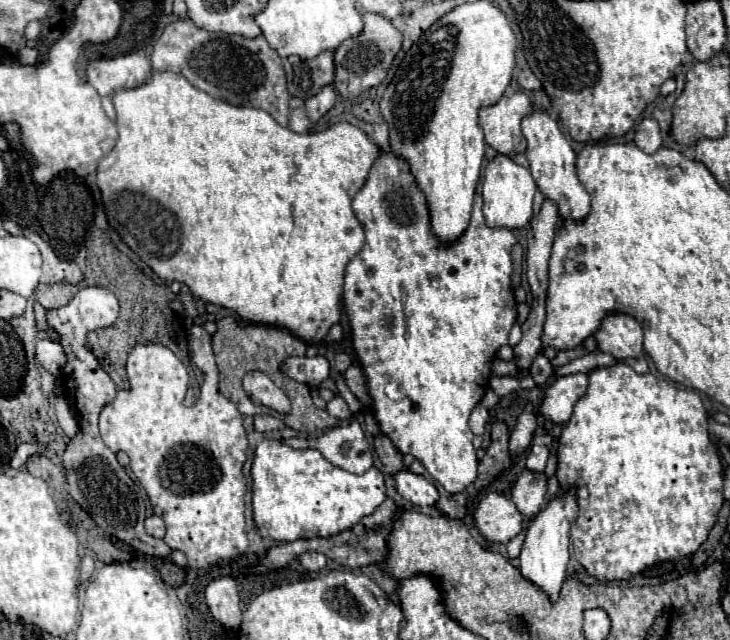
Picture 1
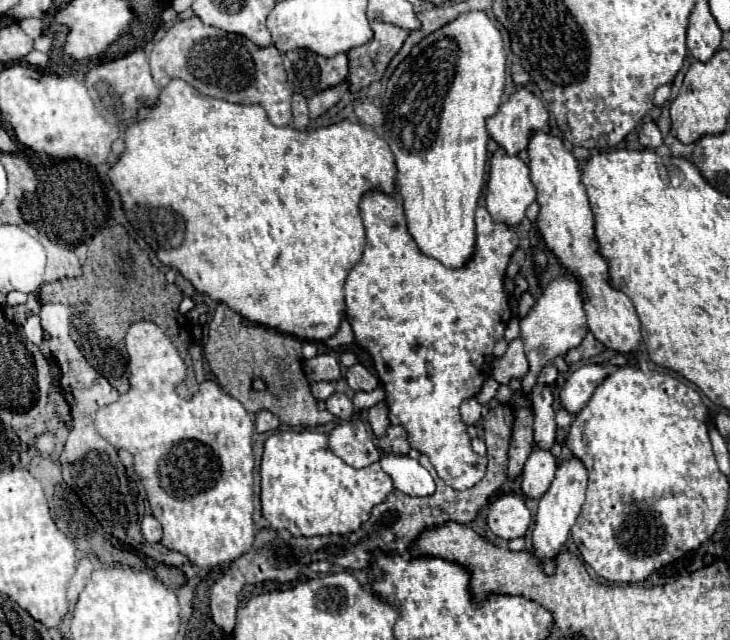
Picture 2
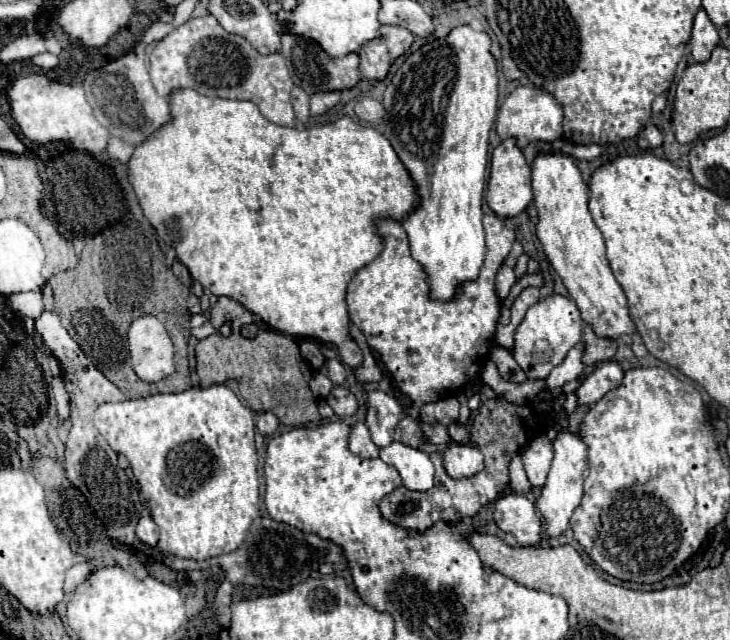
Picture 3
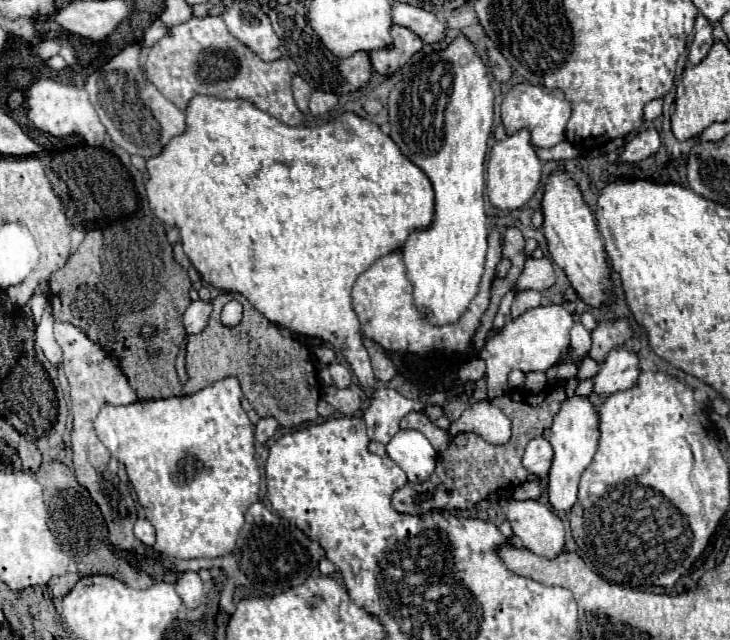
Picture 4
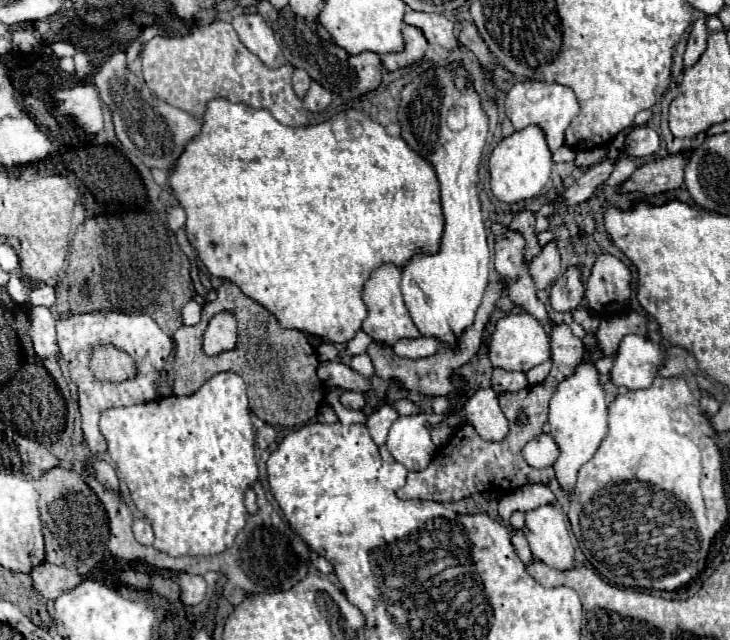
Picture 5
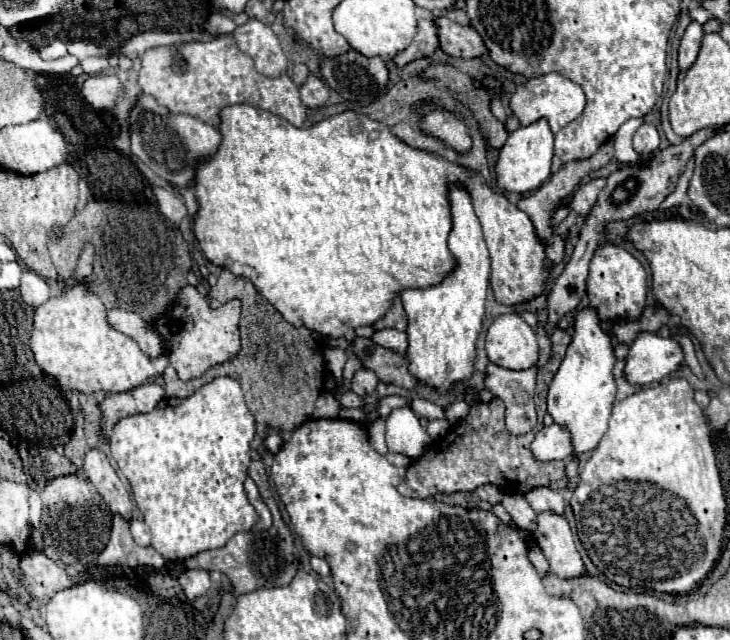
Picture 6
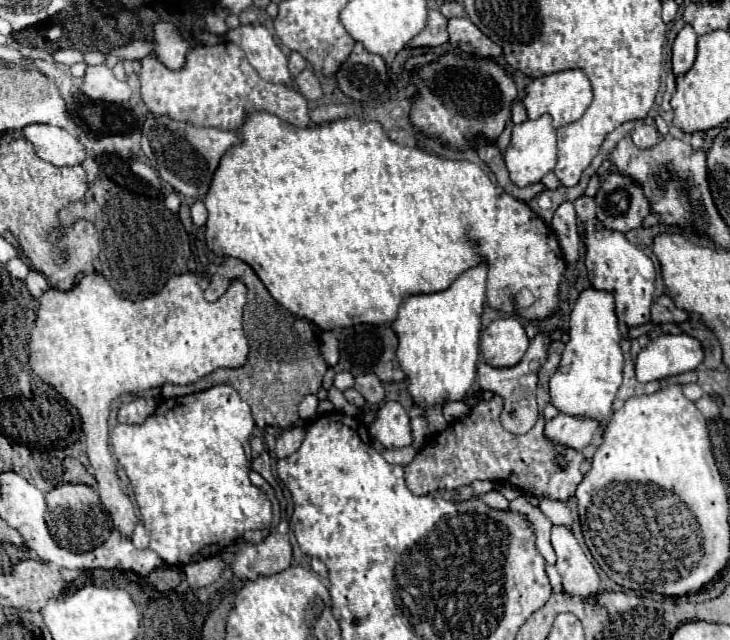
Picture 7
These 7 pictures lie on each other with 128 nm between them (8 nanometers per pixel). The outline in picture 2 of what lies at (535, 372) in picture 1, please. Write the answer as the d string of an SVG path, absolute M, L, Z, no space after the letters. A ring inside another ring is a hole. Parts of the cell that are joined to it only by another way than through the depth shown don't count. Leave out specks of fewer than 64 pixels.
M554 364L546 366L534 386L534 396L532 396L532 410L534 410L534 442L550 450L554 442L554 432L556 432L556 422L554 422L554 392L548 388L548 384L556 382L558 370Z

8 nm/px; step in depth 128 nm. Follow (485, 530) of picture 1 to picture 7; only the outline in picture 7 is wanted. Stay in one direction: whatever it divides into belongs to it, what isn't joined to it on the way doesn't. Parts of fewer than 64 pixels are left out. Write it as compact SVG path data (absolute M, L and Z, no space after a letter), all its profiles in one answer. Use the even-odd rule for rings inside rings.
M564 526L552 528L552 546L556 550L556 568L562 576L564 592L572 596L582 596L588 602L596 602L596 592L600 592L600 576L596 574L592 562L586 558L584 550Z

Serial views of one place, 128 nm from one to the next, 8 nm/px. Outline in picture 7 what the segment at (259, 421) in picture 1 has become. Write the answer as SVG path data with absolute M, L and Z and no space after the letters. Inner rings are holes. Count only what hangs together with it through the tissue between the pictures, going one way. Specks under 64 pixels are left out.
M304 424L284 430L284 434L276 440L276 454L278 454L278 458L288 458L290 454L294 454L300 448L300 444L302 444L304 434L306 434L306 426Z

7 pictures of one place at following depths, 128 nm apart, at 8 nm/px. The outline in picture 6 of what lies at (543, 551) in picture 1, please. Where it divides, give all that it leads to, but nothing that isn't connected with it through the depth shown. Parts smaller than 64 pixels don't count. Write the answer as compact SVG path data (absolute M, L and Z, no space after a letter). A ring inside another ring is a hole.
M582 308L574 320L574 336L566 358L548 388L548 412L556 424L562 424L572 432L574 456L594 450L608 430L608 418L616 396L616 380L612 374L614 364L614 346L610 334L600 326L598 312L594 308Z

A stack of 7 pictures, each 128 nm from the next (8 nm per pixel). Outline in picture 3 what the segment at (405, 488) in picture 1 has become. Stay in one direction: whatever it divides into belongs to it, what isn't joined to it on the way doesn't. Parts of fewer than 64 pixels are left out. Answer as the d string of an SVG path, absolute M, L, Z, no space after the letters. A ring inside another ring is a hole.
M392 442L386 448L380 448L380 458L400 472L402 484L406 488L422 492L432 488L434 466L424 450L412 448L402 442Z

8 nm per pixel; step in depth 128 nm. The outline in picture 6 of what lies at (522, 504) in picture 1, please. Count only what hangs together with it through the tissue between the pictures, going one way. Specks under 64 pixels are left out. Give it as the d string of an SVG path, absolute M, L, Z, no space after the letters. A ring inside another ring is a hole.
M552 424L552 426L544 426L534 442L532 442L532 454L542 460L564 460L572 456L572 438L570 432L564 430L560 424Z

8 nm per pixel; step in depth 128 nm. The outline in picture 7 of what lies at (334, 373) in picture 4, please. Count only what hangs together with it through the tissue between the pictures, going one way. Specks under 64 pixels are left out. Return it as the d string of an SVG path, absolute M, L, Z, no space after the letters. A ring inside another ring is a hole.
M376 374L358 376L354 388L366 398L368 404L380 404L384 400L384 388L382 382L376 378Z

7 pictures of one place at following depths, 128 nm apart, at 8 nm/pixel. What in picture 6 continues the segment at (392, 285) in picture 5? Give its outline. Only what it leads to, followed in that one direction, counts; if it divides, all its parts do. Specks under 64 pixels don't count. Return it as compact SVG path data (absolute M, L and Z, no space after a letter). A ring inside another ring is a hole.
M394 300L392 308L386 312L386 316L382 320L378 320L374 324L376 330L384 330L384 328L396 328L400 332L406 330L406 314L404 314L404 308L402 308L402 302L400 300Z

